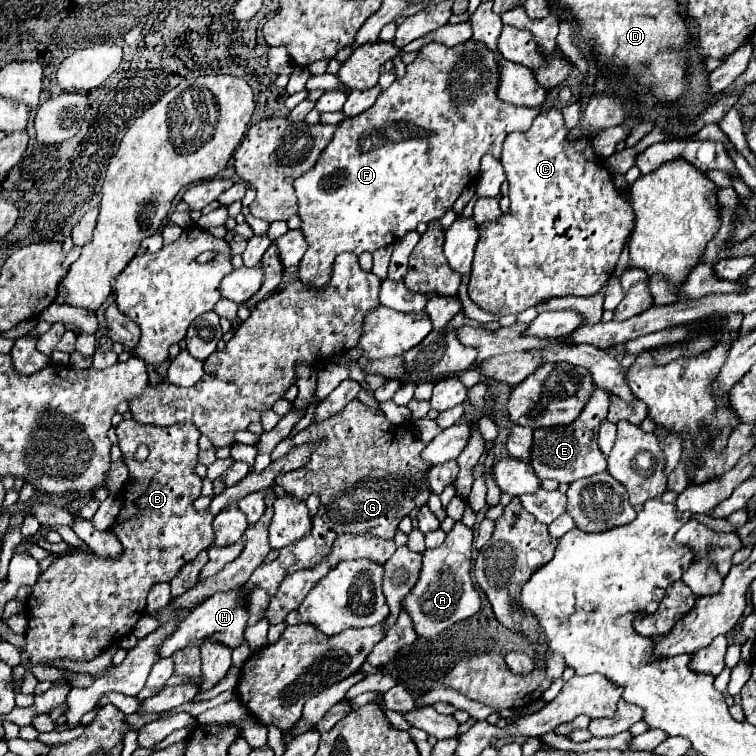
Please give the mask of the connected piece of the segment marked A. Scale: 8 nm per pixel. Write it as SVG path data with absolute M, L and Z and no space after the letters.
M457 523L453 531L447 533L447 539L441 547L427 549L427 553L423 553L423 569L419 581L401 601L401 607L411 613L411 621L419 637L433 639L443 629L469 619L479 611L481 599L471 581L471 543L473 531L463 523Z

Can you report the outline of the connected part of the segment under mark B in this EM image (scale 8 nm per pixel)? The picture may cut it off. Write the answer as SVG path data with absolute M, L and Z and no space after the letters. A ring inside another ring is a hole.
M123 419L117 425L117 437L119 437L119 449L123 453L123 459L129 467L129 479L119 491L121 497L121 511L111 525L111 533L119 539L123 551L119 559L103 559L95 553L83 551L81 547L57 557L49 569L45 569L39 577L39 581L33 587L31 597L27 599L27 615L29 615L29 627L25 633L27 639L27 653L29 659L35 665L43 665L53 659L75 659L75 661L91 661L95 659L103 649L115 645L123 635L131 633L135 623L145 613L145 601L147 593L155 583L171 581L177 571L195 559L203 549L209 549L213 545L213 517L207 511L195 511L193 501L201 495L201 477L193 471L197 465L197 439L199 429L187 421L177 423L171 427L159 427L159 425L143 425L135 423L135 419ZM139 445L149 447L149 457L145 461L133 461L133 453Z

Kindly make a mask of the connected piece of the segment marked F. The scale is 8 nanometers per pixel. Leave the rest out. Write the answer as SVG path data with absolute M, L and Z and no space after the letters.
M467 41L463 45L457 45L457 47L447 47L443 43L427 43L417 59L407 65L407 73L399 79L393 81L393 85L385 91L381 91L379 99L375 101L375 105L371 109L367 109L363 115L357 115L355 119L343 119L339 125L337 125L337 131L331 139L331 143L325 147L325 151L321 151L315 167L311 167L311 171L303 173L297 181L295 181L295 193L297 193L297 207L299 207L299 217L301 217L301 231L303 231L303 237L307 239L307 251L299 263L299 281L309 285L309 287L315 287L317 291L321 291L327 283L329 283L329 277L331 277L331 267L333 267L333 261L339 253L355 253L355 255L361 255L363 251L377 251L381 247L387 247L395 241L399 241L407 231L413 231L417 227L417 223L425 221L433 221L433 219L441 219L445 215L445 211L457 201L457 197L461 195L461 191L471 183L475 181L477 173L479 173L479 161L483 155L493 155L495 159L501 157L501 145L507 137L507 133L511 131L527 131L533 123L533 119L541 112L541 108L526 108L515 107L511 103L503 103L495 89L497 89L497 63L491 55L491 51L487 51L481 43L475 43L475 41Z

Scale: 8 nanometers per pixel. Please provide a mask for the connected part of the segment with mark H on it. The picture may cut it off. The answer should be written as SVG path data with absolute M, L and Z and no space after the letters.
M241 589L229 593L217 593L199 607L195 607L185 619L181 619L179 627L175 629L175 635L171 635L171 639L167 639L163 647L159 647L159 657L171 657L177 649L183 649L187 645L201 645L201 641L205 639L215 639L215 643L227 643L227 647L231 649L239 647L243 643L243 631L249 619L249 611L239 593Z

